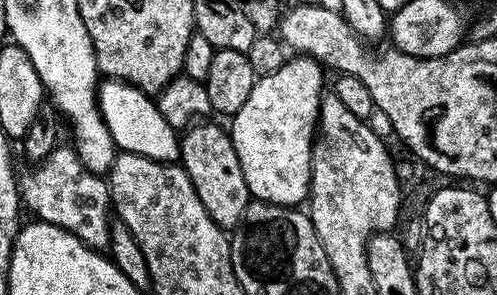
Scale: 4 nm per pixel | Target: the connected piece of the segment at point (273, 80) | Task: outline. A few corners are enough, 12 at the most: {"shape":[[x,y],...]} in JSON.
{"shape":[[326,70],[257,77],[230,133],[249,195],[296,208]]}

